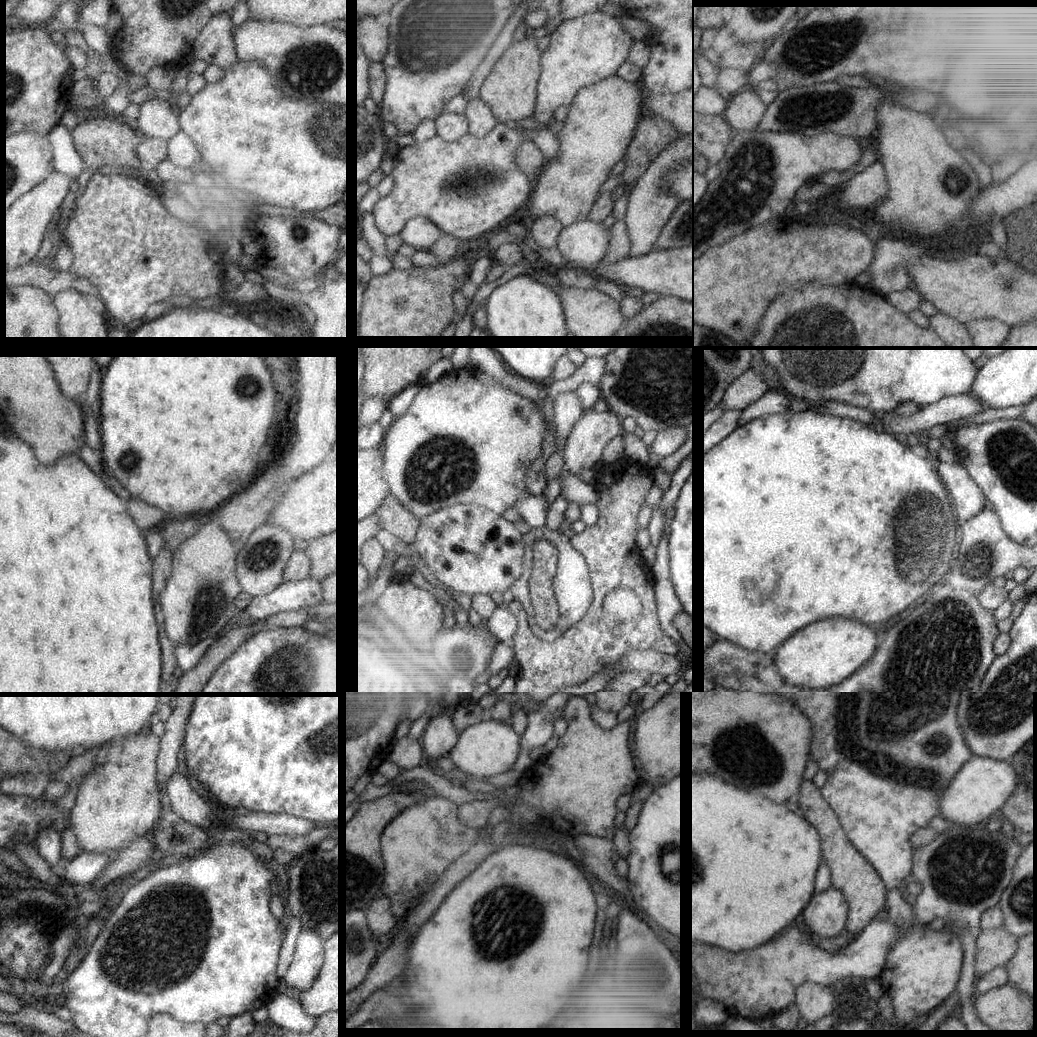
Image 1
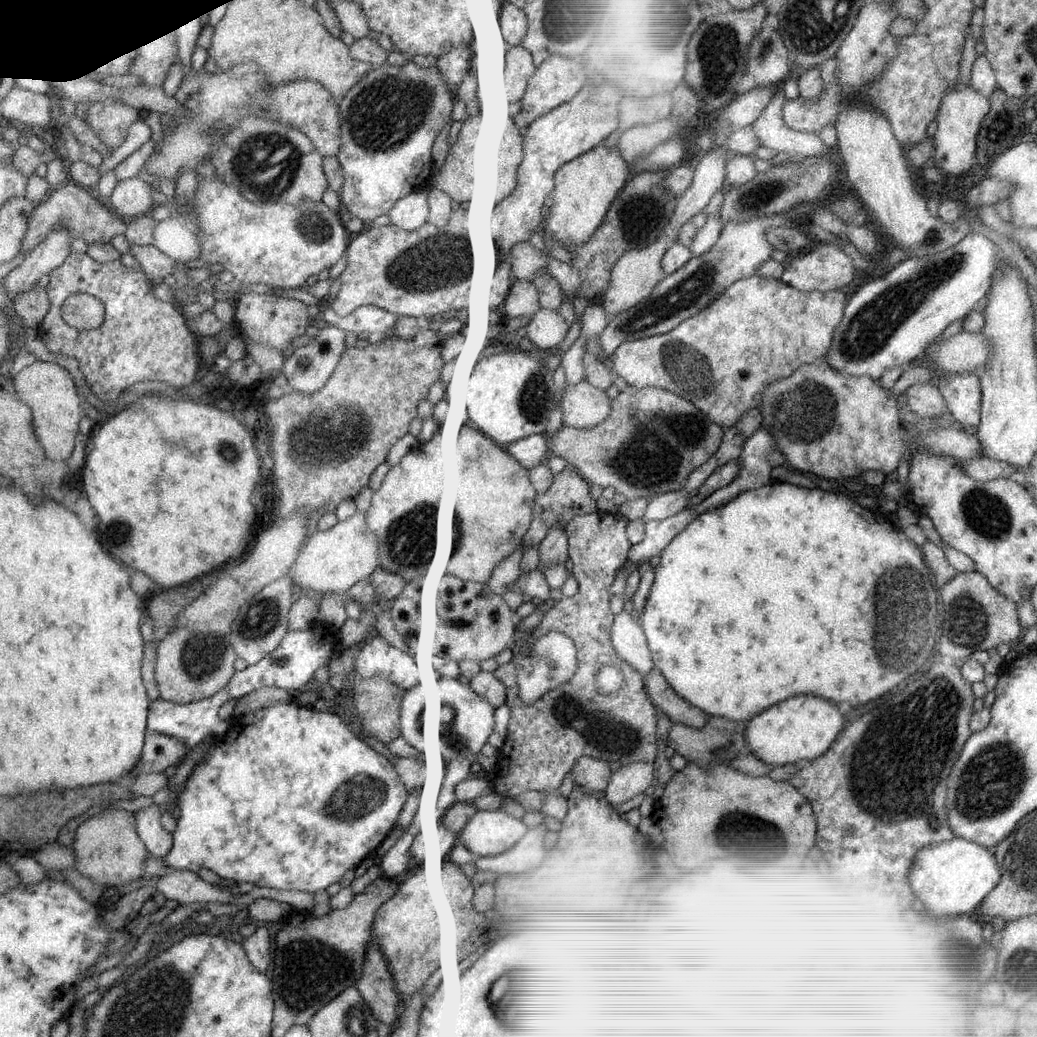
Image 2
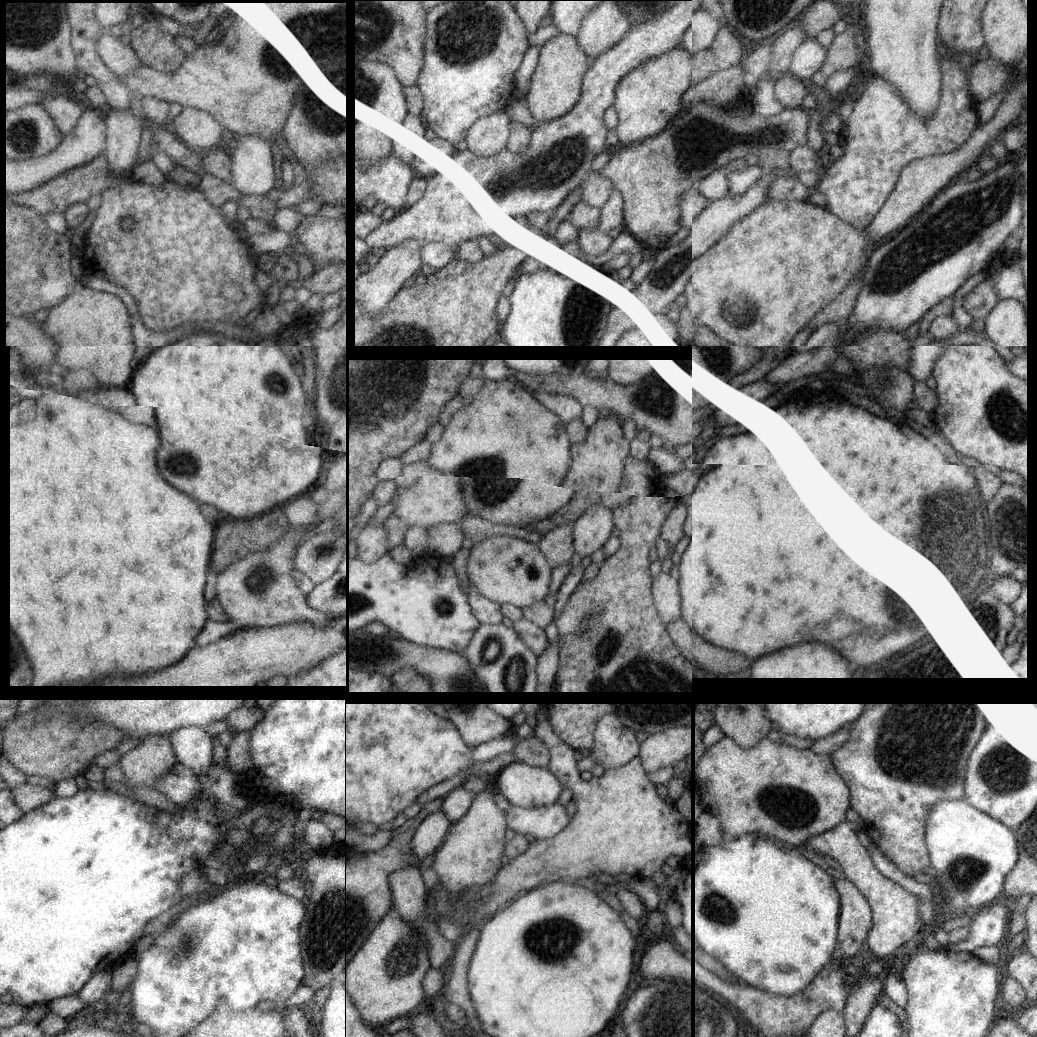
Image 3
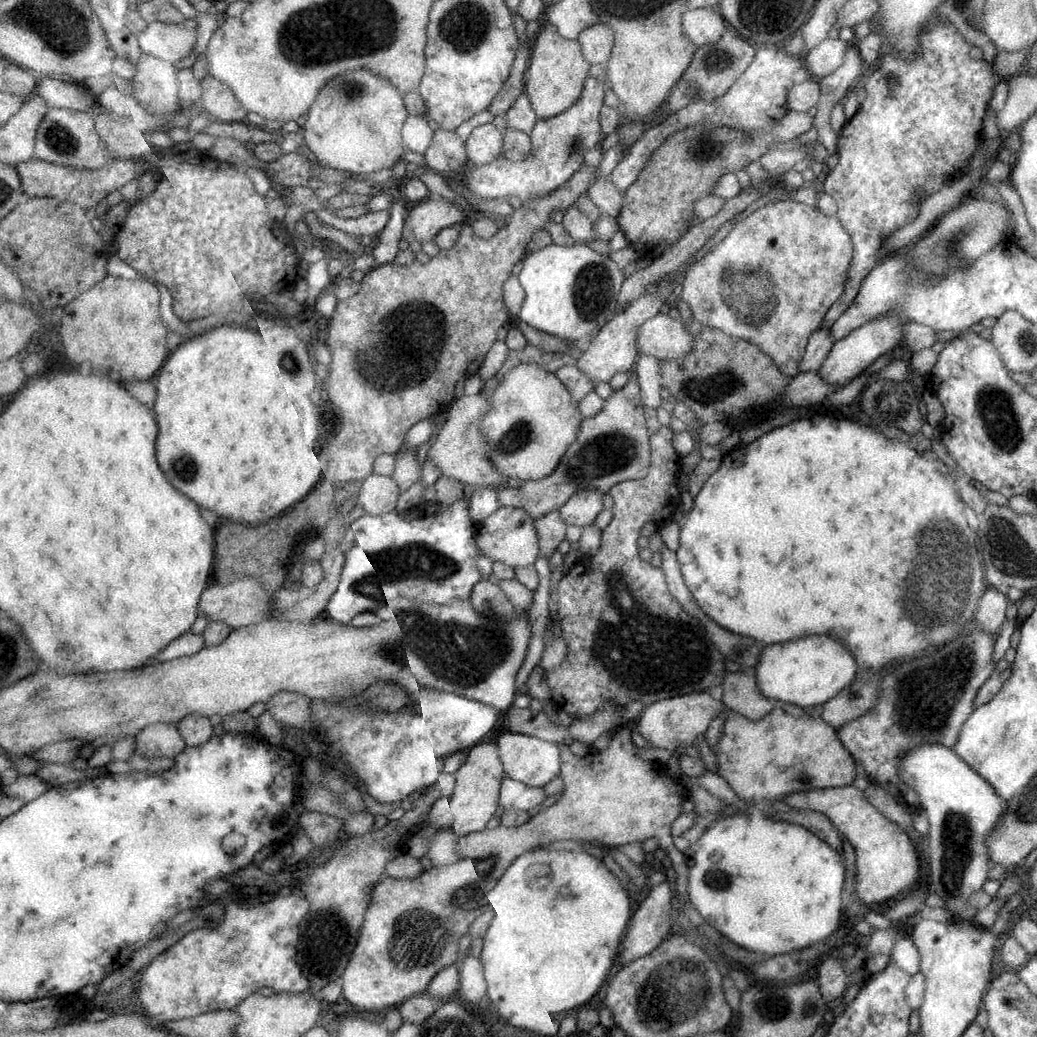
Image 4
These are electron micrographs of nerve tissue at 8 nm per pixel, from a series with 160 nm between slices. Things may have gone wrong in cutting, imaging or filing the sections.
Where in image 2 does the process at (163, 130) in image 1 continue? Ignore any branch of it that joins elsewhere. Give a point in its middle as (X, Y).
(134, 198)

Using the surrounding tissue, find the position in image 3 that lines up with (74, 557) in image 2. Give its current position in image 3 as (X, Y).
(133, 482)

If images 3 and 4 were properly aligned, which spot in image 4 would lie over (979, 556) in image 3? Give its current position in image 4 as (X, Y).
(961, 575)

